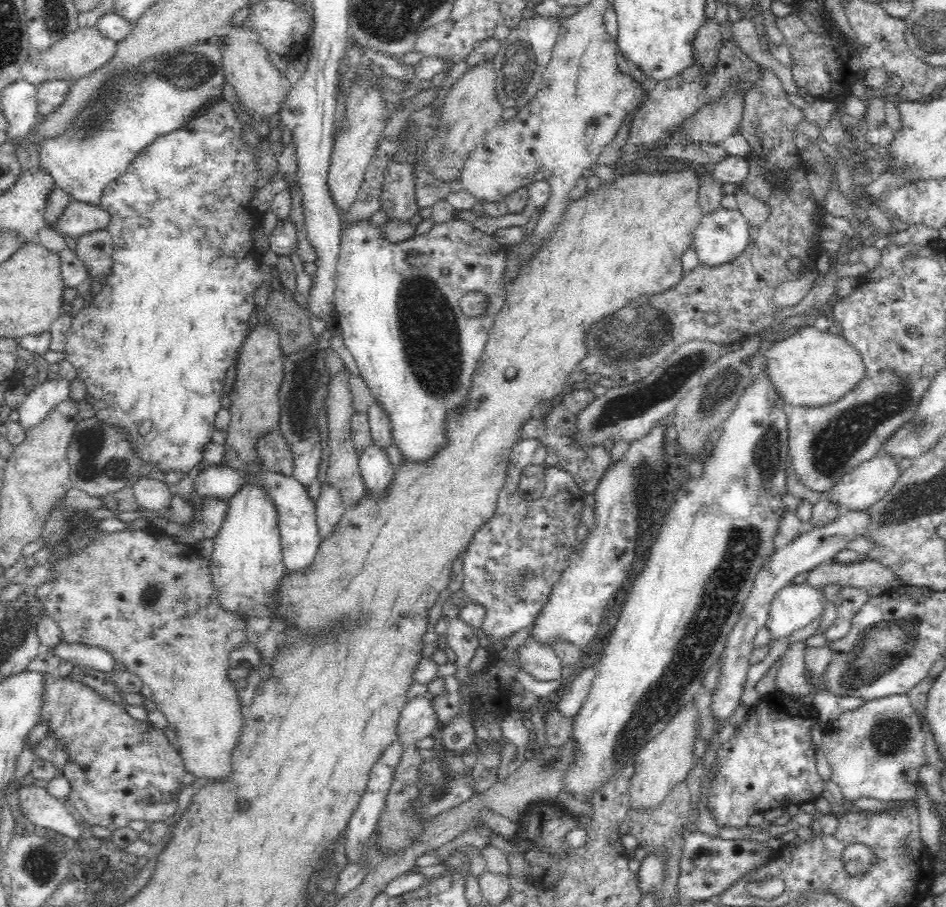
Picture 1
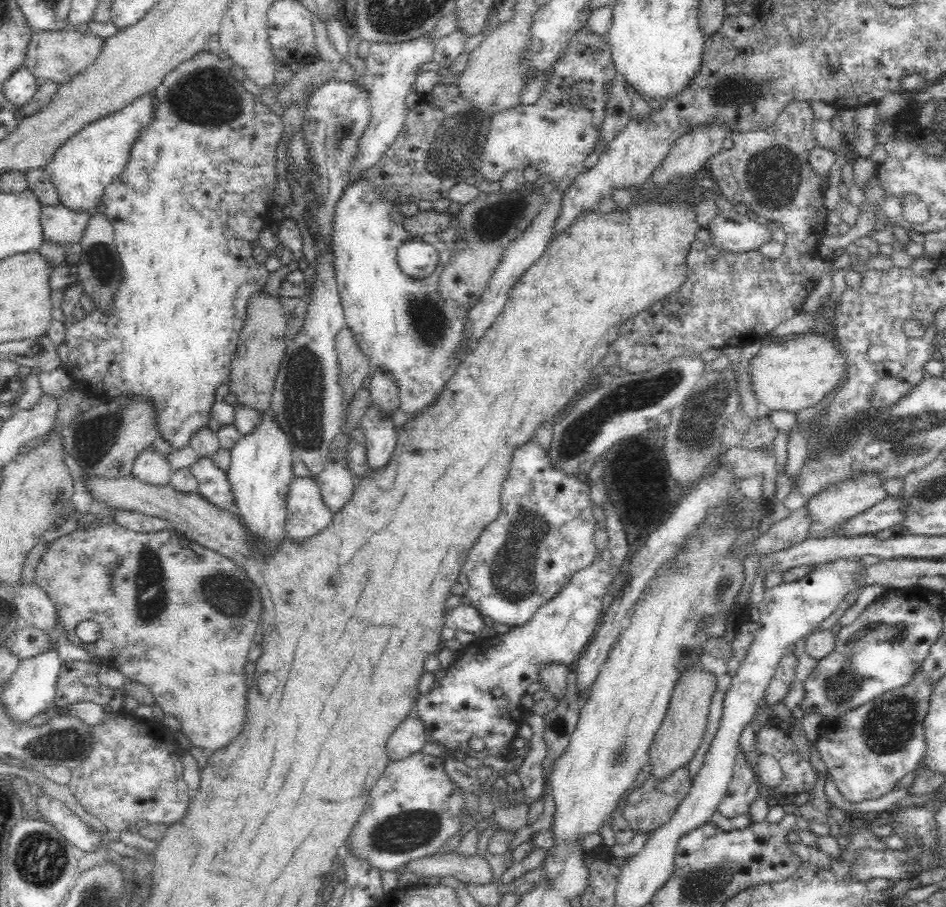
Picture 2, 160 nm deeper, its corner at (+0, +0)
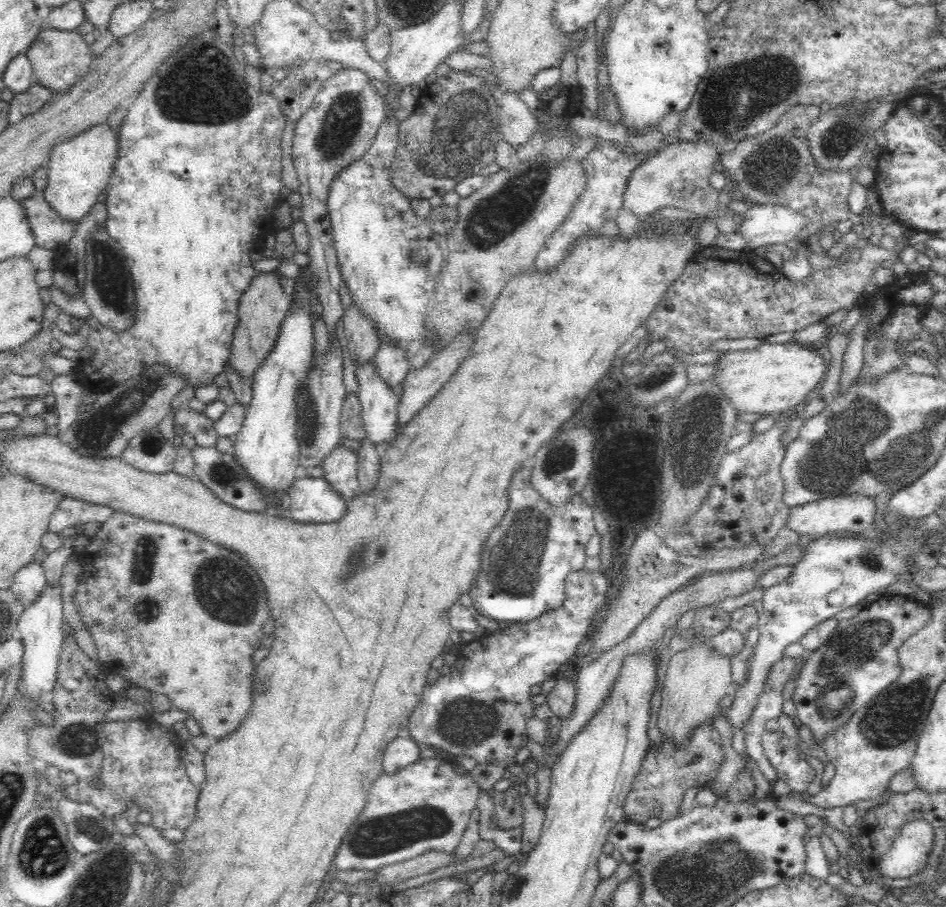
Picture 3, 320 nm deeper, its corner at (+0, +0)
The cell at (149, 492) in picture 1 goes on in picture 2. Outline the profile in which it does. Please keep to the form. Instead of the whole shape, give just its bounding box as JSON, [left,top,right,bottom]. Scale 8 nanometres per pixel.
[131,444,172,484]

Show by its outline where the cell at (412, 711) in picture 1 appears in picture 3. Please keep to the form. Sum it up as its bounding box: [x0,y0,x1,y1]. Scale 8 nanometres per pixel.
[382,738,422,774]

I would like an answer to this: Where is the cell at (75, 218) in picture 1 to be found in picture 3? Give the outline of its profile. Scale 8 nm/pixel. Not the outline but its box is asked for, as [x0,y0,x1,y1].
[20,191,75,251]

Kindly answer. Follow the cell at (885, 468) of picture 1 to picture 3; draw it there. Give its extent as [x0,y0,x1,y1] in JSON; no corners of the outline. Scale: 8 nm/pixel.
[785,495,877,540]

